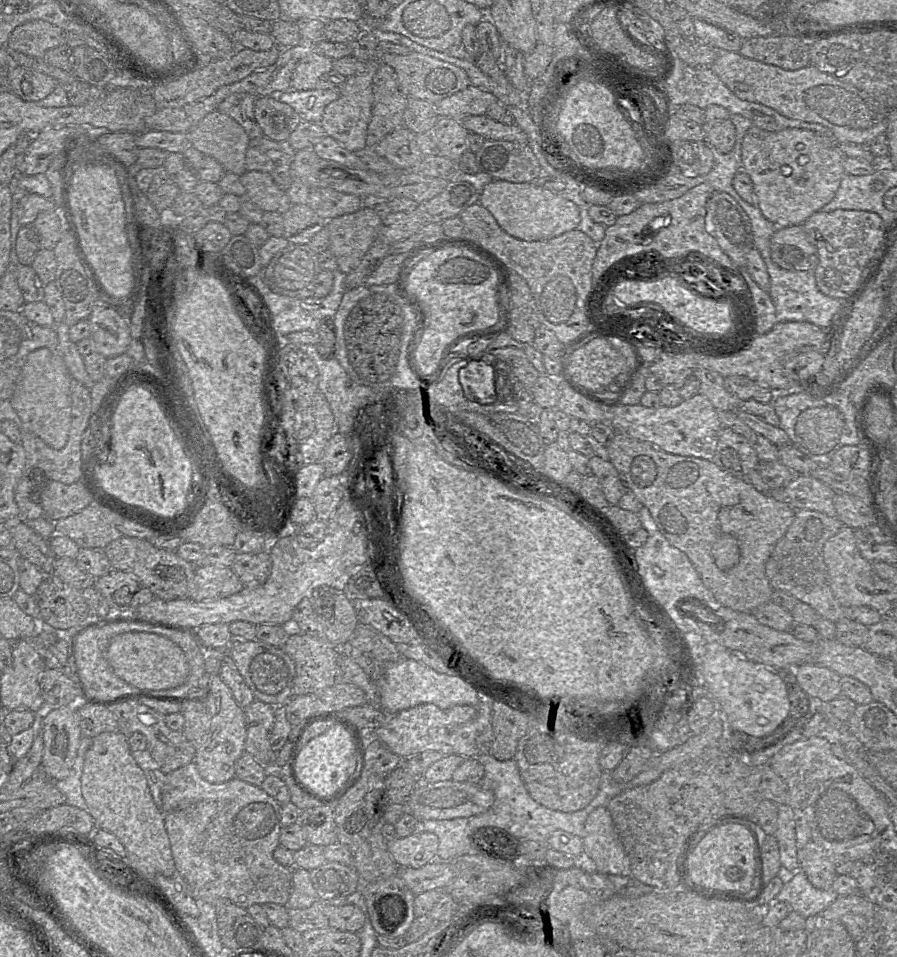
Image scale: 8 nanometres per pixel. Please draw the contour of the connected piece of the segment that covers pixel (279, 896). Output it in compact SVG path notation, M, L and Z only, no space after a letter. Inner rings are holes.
M190 762L189 764L166 774L165 782L162 787L162 812L164 814L172 811L186 809L191 805L203 801L217 802L218 805L221 805L220 811L215 815L214 818L211 819L211 821L207 824L204 830L204 852L206 852L209 855L213 863L214 871L216 873L216 879L212 882L205 884L200 889L192 889L193 897L197 901L204 901L213 905L219 898L227 898L237 906L245 909L247 909L249 906L253 904L259 904L261 906L265 903L286 905L291 893L292 869L282 866L273 857L274 850L280 845L279 838L281 833L281 805L275 799L269 796L261 787L254 786L236 777L224 783L210 783L201 777L197 769L197 766L194 762Z

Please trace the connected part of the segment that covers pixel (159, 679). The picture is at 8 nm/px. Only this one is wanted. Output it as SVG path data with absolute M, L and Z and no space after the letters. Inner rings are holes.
M143 630L114 636L108 643L107 660L120 678L140 690L173 689L184 683L190 674L187 657L177 644Z

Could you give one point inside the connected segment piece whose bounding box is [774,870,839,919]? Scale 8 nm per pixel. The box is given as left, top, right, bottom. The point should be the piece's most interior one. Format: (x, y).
(804, 898)

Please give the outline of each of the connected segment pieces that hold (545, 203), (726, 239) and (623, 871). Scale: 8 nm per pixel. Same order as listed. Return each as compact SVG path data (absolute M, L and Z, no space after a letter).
M493 179L485 185L480 193L479 203L493 215L499 226L506 233L524 241L548 240L577 229L580 223L580 209L575 203L531 182L511 183L500 179Z
M714 190L706 202L706 231L738 266L746 267L747 254L754 248L749 217L727 193Z
M598 807L588 815L582 843L599 873L631 876L629 858L607 807Z

